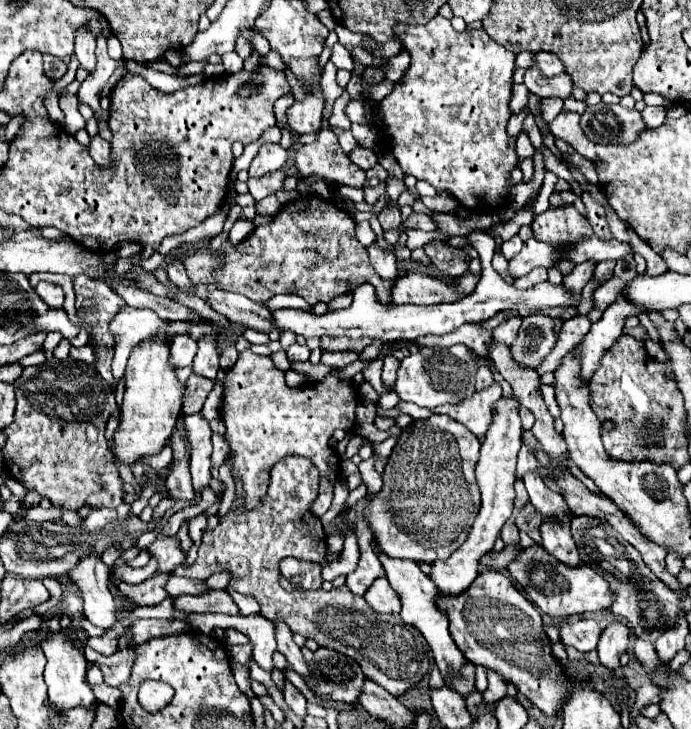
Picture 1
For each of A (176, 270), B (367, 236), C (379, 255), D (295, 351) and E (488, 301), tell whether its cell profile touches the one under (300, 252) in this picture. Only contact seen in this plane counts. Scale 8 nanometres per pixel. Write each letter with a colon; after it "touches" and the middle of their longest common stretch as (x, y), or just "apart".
A: touches (187, 272)
B: touches (358, 238)
C: touches (374, 268)
D: apart
E: touches (374, 289)

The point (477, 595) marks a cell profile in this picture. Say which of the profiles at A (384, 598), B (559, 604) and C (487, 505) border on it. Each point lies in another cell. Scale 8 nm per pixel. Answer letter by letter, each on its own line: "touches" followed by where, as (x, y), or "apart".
A: apart
B: touches (533, 603)
C: touches (462, 592)

